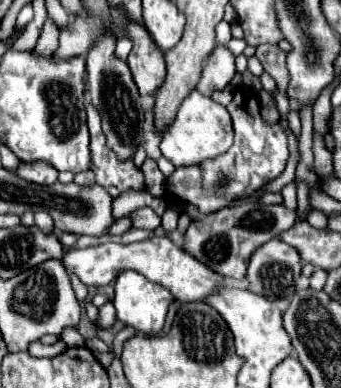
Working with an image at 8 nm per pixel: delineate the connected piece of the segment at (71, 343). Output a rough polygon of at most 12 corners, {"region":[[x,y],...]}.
{"region":[[66,328],[61,338],[69,348],[85,345],[76,328]]}

